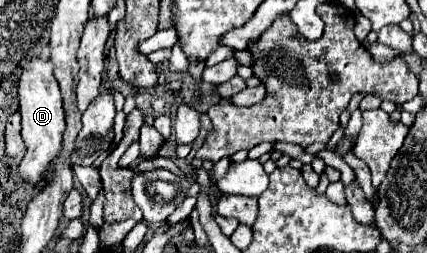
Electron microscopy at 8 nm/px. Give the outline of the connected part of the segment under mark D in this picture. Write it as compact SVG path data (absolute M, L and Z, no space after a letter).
M33 59L33 63L29 63L29 67L23 69L19 83L17 83L19 113L21 113L21 127L23 127L21 137L23 137L25 147L27 147L27 153L19 165L19 173L33 187L39 185L41 175L47 171L49 163L59 155L59 147L63 143L65 115L63 115L59 85L53 77L53 69L55 67L51 61Z

